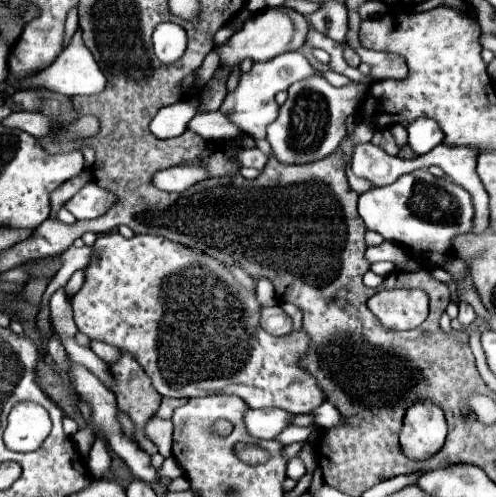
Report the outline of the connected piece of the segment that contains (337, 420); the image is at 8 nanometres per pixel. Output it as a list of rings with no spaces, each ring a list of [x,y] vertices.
[[[324,401],[318,409],[314,409],[312,415],[314,415],[314,425],[320,429],[332,429],[338,425],[346,425],[346,421],[342,421],[342,415],[338,413],[338,409],[334,405],[330,405],[328,401]]]

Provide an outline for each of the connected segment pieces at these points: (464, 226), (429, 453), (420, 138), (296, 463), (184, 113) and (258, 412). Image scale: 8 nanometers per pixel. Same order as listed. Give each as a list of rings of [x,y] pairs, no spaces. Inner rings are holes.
[[[428,169],[406,173],[392,185],[362,193],[358,197],[358,213],[368,229],[410,249],[422,267],[444,267],[450,259],[454,237],[470,233],[474,221],[470,193],[448,179],[434,177]]]
[[[434,401],[414,403],[403,420],[400,445],[408,458],[430,458],[444,445],[446,419]]]
[[[418,117],[408,127],[408,145],[416,155],[424,155],[432,151],[436,145],[444,141],[444,131],[440,125],[430,117]]]
[[[296,455],[296,457],[292,457],[292,459],[288,461],[288,477],[290,477],[290,479],[294,479],[294,481],[300,481],[304,473],[306,473],[306,467],[304,467],[302,459],[300,459],[298,455]]]
[[[182,99],[178,103],[174,103],[174,105],[166,105],[152,119],[150,131],[158,139],[178,137],[178,135],[182,135],[186,131],[188,121],[196,115],[194,111],[196,111],[196,107],[194,107],[192,99]]]
[[[270,407],[270,409],[248,409],[244,415],[244,423],[250,435],[258,439],[274,439],[278,433],[282,433],[290,421],[292,413],[286,413],[282,409]]]

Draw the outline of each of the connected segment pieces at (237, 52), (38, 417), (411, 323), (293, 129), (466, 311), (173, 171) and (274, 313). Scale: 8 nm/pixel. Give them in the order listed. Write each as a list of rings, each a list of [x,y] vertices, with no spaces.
[[[266,9],[260,11],[258,15],[252,15],[238,33],[234,33],[226,43],[218,45],[218,55],[220,55],[220,65],[222,67],[236,67],[240,65],[244,59],[250,59],[254,63],[258,61],[270,61],[272,57],[280,55],[280,53],[288,53],[288,51],[296,51],[304,45],[306,33],[308,33],[308,21],[304,15],[290,11],[290,9]]]
[[[16,403],[8,415],[4,443],[10,451],[26,453],[38,449],[52,429],[50,417],[38,403]]]
[[[422,289],[380,291],[368,299],[368,309],[388,329],[416,329],[428,317],[428,295]]]
[[[320,71],[314,77],[296,81],[288,89],[288,99],[280,107],[280,115],[268,127],[268,141],[272,145],[274,155],[282,163],[308,163],[322,159],[338,149],[338,145],[346,137],[346,117],[356,113],[362,99],[366,95],[366,85],[348,85],[346,89],[338,89],[330,85]]]
[[[460,301],[460,303],[458,303],[458,307],[460,307],[458,321],[460,321],[464,327],[466,327],[466,325],[470,325],[470,323],[476,319],[476,313],[474,313],[472,305],[470,305],[470,303],[464,303],[464,301]]]
[[[176,165],[176,167],[170,167],[170,169],[162,169],[154,175],[152,179],[152,185],[156,189],[162,189],[162,191],[184,191],[188,189],[190,185],[198,183],[206,179],[206,171],[204,167],[200,165]]]
[[[280,305],[264,307],[260,315],[260,325],[272,335],[288,335],[292,331],[292,319]]]

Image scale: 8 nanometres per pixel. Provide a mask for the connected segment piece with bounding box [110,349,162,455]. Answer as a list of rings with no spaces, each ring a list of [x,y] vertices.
[[[124,349],[120,351],[120,359],[114,361],[114,363],[110,363],[110,373],[114,373],[114,389],[110,389],[110,391],[116,395],[118,411],[126,413],[126,415],[132,419],[132,423],[134,423],[134,437],[136,437],[138,445],[140,445],[146,453],[150,453],[150,455],[158,453],[156,445],[144,435],[144,425],[146,425],[148,419],[158,411],[160,401],[162,401],[162,395],[152,387],[150,377],[148,377],[146,371],[138,365],[138,361],[134,361],[134,357],[132,357],[130,353],[124,353]]]

